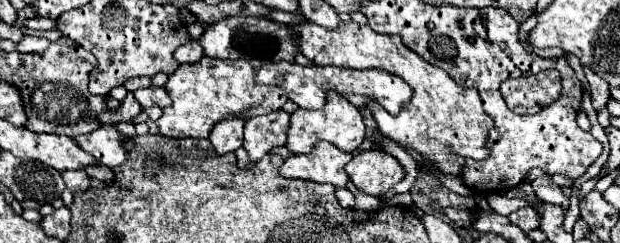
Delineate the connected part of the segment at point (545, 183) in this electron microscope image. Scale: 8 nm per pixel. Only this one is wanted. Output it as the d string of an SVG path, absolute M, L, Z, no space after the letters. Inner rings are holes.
M542 174L540 178L532 180L532 188L534 188L534 192L536 192L536 196L538 196L540 200L550 202L550 204L558 204L558 206L562 206L564 210L568 210L568 204L570 204L570 202L568 202L568 198L562 194L562 188L554 184L552 176Z

